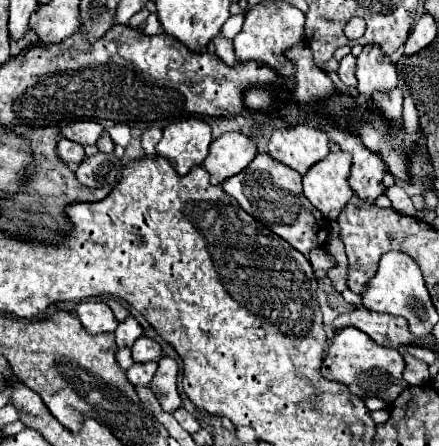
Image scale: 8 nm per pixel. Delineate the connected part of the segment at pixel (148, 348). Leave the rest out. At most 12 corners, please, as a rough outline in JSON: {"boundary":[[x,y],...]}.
{"boundary":[[146,335],[130,347],[134,361],[158,361],[160,345]]}

